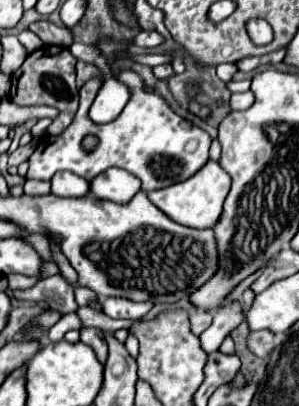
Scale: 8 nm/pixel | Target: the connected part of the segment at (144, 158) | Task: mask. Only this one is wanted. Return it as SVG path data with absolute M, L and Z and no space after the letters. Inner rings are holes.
M122 71L118 79L132 89L132 99L128 101L124 111L114 121L96 127L94 121L88 117L88 109L102 83L98 79L90 79L80 89L80 107L70 127L64 129L62 135L44 135L40 139L36 151L28 161L28 179L48 181L56 171L72 171L90 181L94 179L94 175L110 167L120 167L138 177L142 181L144 191L154 191L186 181L206 165L208 149L212 143L212 137L206 131L176 115L160 95L146 93L140 85L140 75L136 75L134 71ZM94 133L98 135L98 145L92 151L86 151L82 147L82 141L86 135Z

